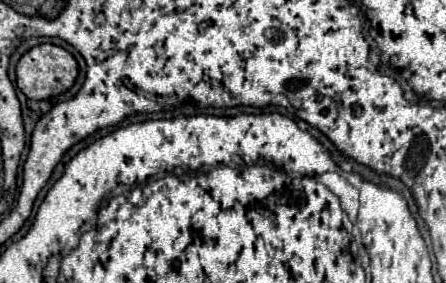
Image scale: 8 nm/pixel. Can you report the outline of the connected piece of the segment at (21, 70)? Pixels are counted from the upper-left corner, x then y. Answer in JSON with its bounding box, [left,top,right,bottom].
[16,43,78,99]

